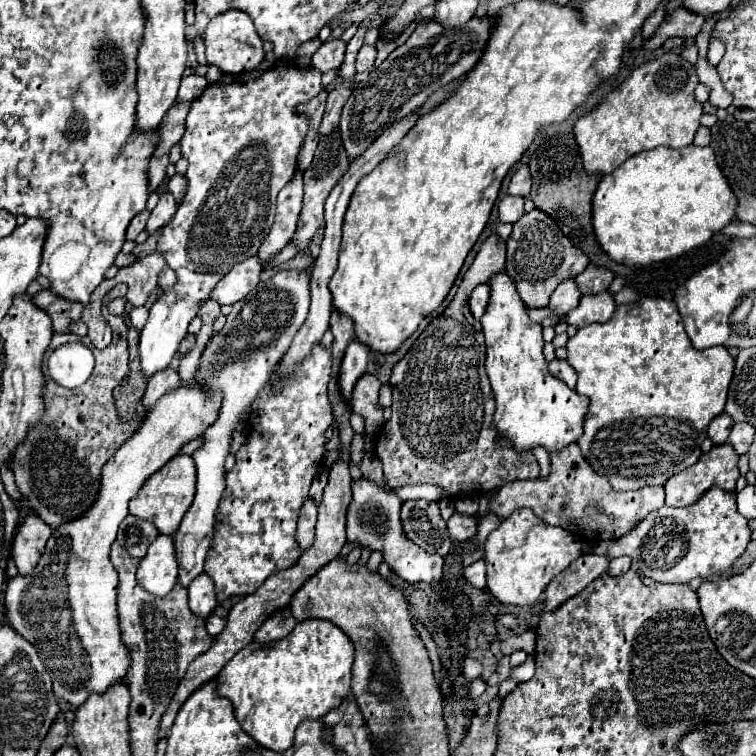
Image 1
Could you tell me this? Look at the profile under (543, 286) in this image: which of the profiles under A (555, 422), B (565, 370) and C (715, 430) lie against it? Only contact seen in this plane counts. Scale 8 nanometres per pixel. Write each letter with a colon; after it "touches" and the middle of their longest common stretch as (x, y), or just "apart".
A: touches (516, 288)
B: apart
C: apart

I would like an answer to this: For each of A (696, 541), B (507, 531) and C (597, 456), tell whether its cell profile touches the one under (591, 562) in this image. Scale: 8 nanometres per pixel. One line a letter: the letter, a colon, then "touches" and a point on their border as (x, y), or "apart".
A: touches (602, 555)
B: touches (556, 575)
C: apart

